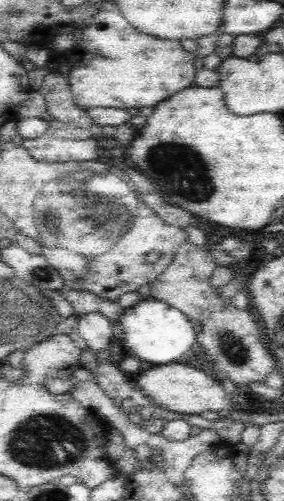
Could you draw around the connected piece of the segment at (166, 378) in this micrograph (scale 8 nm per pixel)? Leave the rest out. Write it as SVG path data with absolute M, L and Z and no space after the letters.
M183 364L155 366L147 372L143 372L141 376L137 376L135 386L139 393L149 396L159 409L165 409L172 413L197 415L202 412L219 412L225 408L231 409L231 399L236 391L217 381L198 364L193 364L193 366L183 366Z

